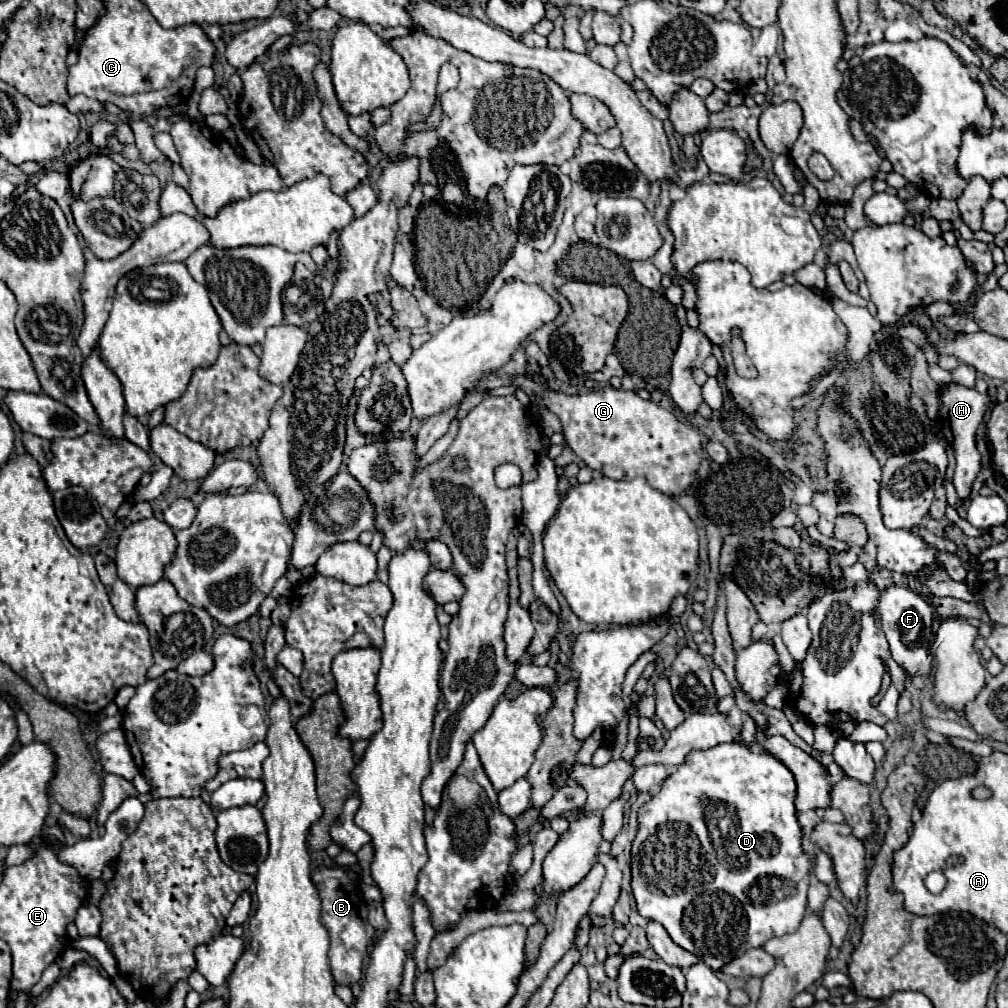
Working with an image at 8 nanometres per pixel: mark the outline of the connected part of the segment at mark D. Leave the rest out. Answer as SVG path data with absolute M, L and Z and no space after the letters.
M733 741L733 743L721 743L705 751L691 751L685 761L663 781L659 793L655 793L641 809L639 809L639 829L631 847L631 889L633 897L637 901L637 911L651 921L661 923L671 939L687 949L689 953L703 959L713 971L719 971L727 961L733 961L735 957L741 957L745 951L765 945L769 939L795 933L799 927L805 911L807 911L807 889L813 875L815 859L803 849L803 829L797 821L797 809L795 809L795 795L797 785L793 773L771 753L767 751L753 751L749 745Z

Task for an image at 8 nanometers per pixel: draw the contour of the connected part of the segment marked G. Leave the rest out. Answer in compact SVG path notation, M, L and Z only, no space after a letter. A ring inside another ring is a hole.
M513 377L513 387L537 397L539 403L561 419L565 443L589 469L597 469L609 479L625 481L641 475L653 489L673 497L693 487L703 457L701 435L671 409L665 409L651 399L641 399L635 391L613 389L609 385L581 395L565 395L547 389L529 377Z

